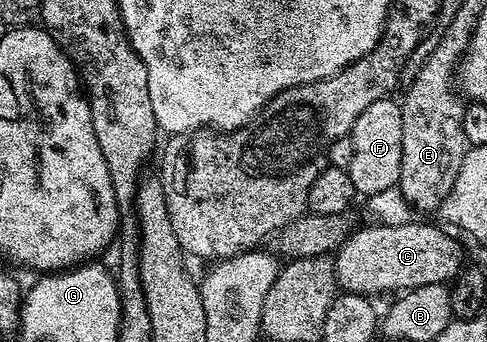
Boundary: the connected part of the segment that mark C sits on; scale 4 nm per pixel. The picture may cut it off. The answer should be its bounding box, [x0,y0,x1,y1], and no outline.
[335,223,465,297]

